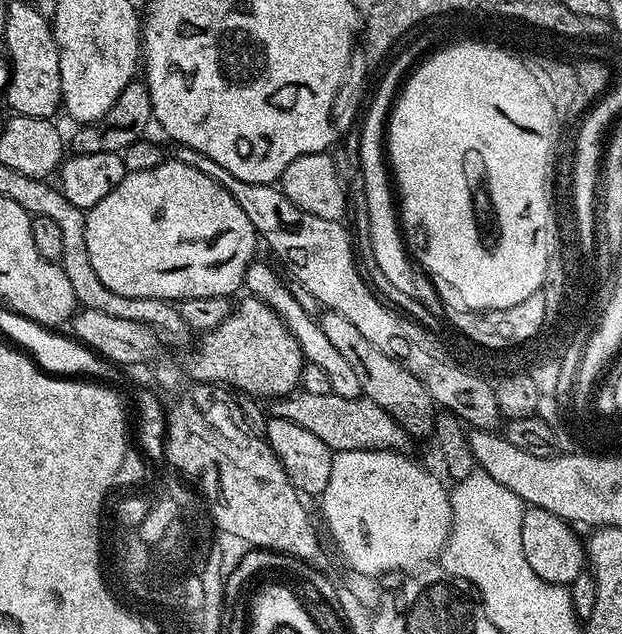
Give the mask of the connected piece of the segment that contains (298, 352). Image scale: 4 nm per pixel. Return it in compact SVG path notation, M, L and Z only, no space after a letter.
M250 294L244 297L239 305L235 304L230 309L219 326L198 337L199 352L193 353L187 360L187 372L192 376L190 379L240 388L251 398L288 396L300 387L303 378L305 361L302 350L297 346L297 338L293 338L285 322L281 322L269 305Z

